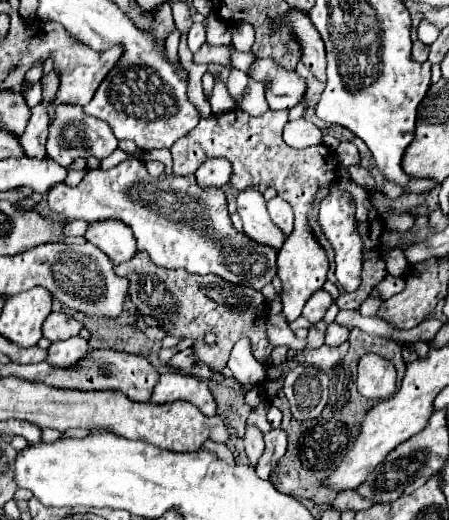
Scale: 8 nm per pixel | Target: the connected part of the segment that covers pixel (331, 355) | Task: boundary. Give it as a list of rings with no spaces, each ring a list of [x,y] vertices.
[[[344,342],[342,346],[336,346],[336,348],[322,346],[318,350],[302,350],[298,353],[290,349],[287,353],[287,360],[298,360],[298,362],[304,362],[304,364],[312,364],[312,366],[318,366],[324,372],[328,372],[346,354],[348,354],[348,342]]]

